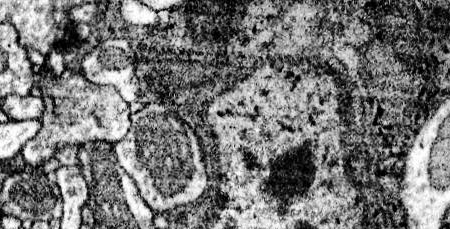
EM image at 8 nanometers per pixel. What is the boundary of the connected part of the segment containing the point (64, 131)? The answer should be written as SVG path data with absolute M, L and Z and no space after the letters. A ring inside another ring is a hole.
M65 70L59 78L45 78L39 90L45 102L45 110L39 118L41 130L21 148L21 156L29 166L39 166L41 160L51 158L57 144L81 146L83 142L93 140L105 140L109 144L115 144L127 134L131 126L129 106L125 100L121 100L117 88L89 84L79 72Z

